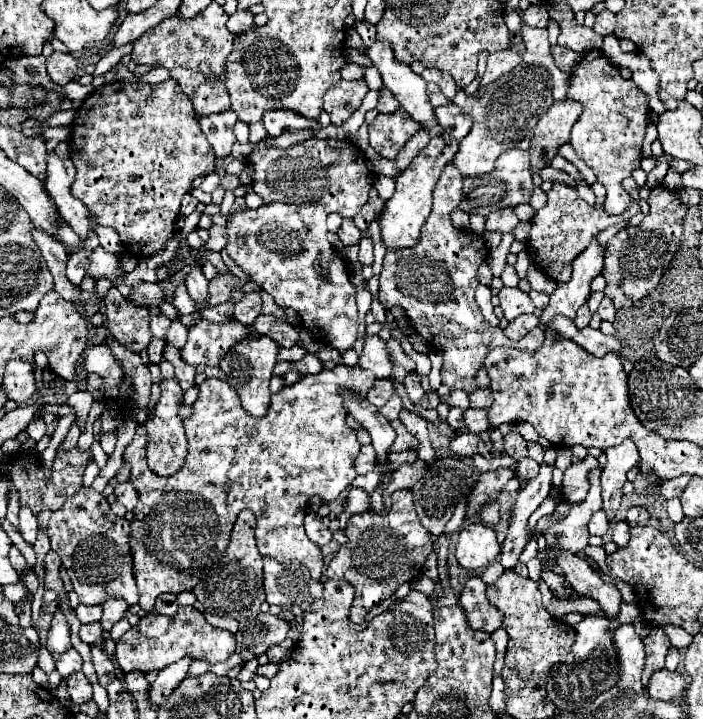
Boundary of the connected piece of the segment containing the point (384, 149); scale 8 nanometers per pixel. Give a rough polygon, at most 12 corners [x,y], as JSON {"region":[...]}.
{"region":[[402,110],[378,114],[370,124],[370,146],[396,158],[422,126]]}

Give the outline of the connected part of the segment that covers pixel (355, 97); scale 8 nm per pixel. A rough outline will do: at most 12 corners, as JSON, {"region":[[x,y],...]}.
{"region":[[340,80],[324,94],[332,124],[342,124],[368,92],[366,80]]}

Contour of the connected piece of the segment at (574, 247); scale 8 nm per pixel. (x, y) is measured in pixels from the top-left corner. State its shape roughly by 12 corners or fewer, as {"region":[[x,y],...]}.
{"region":[[552,182],[532,218],[528,252],[568,282],[572,260],[600,230],[640,212],[609,215],[586,204],[574,186]]}

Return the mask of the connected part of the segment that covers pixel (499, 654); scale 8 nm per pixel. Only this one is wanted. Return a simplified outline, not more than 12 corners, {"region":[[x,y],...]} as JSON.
{"region":[[504,628],[492,632],[496,644],[494,674],[502,672],[508,634]]}

